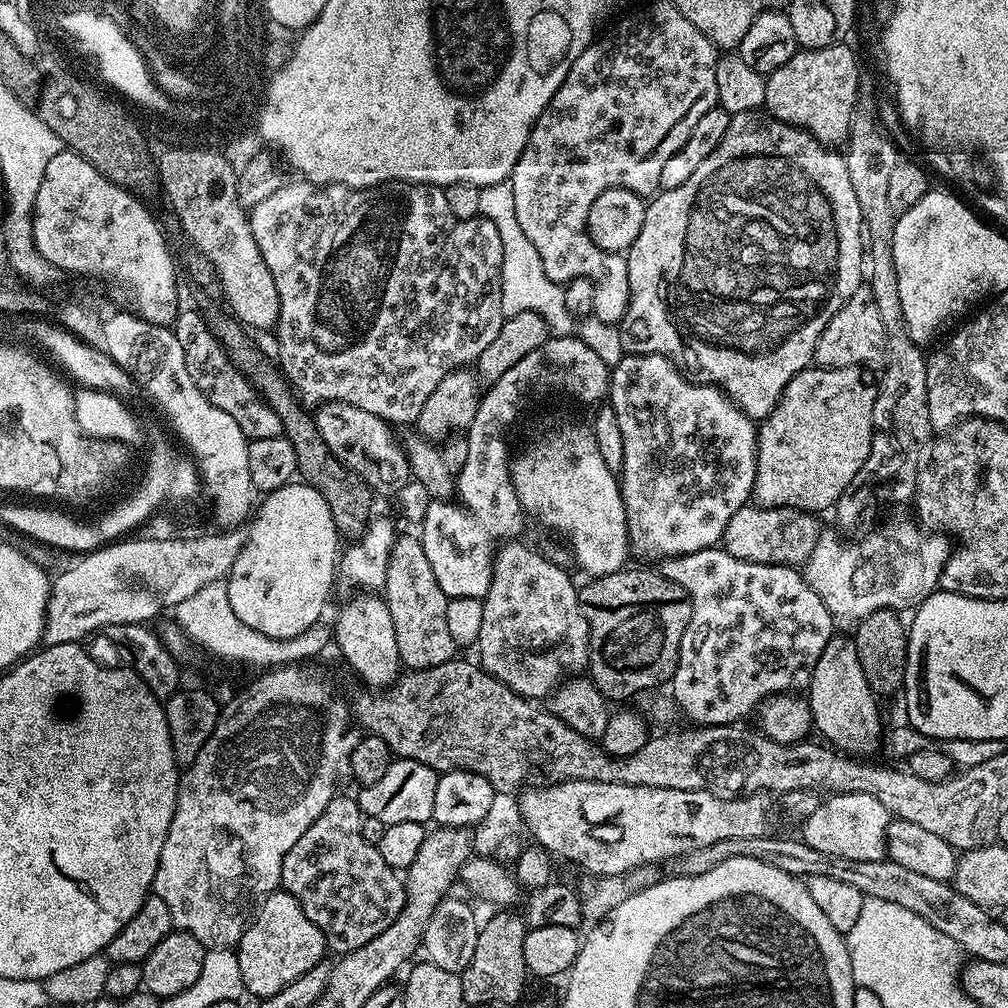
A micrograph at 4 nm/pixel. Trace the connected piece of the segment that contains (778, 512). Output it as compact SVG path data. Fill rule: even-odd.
M745 506L726 522L722 547L734 558L751 564L786 564L802 566L818 542L822 525L815 515L796 508L761 508Z

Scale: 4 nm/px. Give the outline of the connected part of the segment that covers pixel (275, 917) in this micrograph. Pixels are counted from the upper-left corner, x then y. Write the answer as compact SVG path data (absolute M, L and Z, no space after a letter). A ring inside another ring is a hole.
M283 890L269 892L259 901L260 909L256 917L240 935L240 943L235 949L238 958L238 970L242 970L242 982L245 993L250 997L263 998L278 994L294 978L302 978L306 970L321 963L325 959L326 945L322 930L306 918L306 910L290 893Z

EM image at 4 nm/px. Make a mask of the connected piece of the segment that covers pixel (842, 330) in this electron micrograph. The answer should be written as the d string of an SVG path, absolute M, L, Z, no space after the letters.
M861 286L850 294L850 298L830 318L826 330L816 343L815 363L822 368L855 368L857 366L879 365L886 356L886 337L882 326L882 317L878 315L878 302L874 302L871 287Z

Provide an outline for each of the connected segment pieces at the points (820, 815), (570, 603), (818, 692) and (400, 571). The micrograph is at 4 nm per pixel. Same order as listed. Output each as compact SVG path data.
M842 792L829 795L821 801L814 814L803 817L802 839L814 846L814 850L822 850L822 854L841 856L858 862L874 862L885 859L889 823L886 806L882 806L882 802L874 798L874 794Z
M512 538L507 542L501 543L496 549L496 555L492 561L492 577L490 578L490 590L488 595L484 597L482 606L482 627L478 630L478 638L474 645L475 651L480 651L478 663L485 672L489 672L491 676L495 676L497 680L501 680L507 688L514 690L518 695L524 697L525 700L540 702L540 699L551 697L554 689L561 682L567 681L569 678L575 677L577 674L583 673L589 667L588 662L588 623L580 609L580 593L577 585L572 585L572 580L559 568L556 564L551 564L544 556L539 556L532 548L527 548L523 544L523 539Z
M836 634L830 642L826 642L826 650L822 650L822 658L818 658L812 671L812 681L808 683L806 699L812 710L812 723L815 731L820 731L825 736L823 739L833 749L844 754L868 754L864 752L870 751L875 746L876 739L880 736L880 714L876 710L878 700L872 689L868 687L866 674L862 674L856 642L851 635Z
M400 534L392 543L390 562L386 566L386 582L382 589L382 599L390 610L400 662L405 669L442 666L442 662L453 659L457 655L458 645L454 642L454 638L450 638L450 629L446 623L446 606L450 597L442 590L442 586L438 586L438 578L434 578L434 570L430 570L430 561L426 558L426 550L420 545L419 535Z

